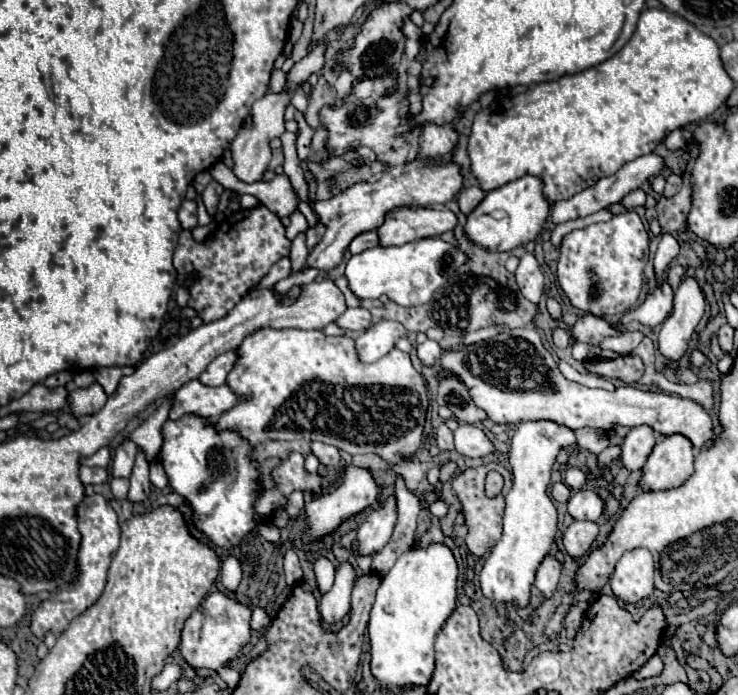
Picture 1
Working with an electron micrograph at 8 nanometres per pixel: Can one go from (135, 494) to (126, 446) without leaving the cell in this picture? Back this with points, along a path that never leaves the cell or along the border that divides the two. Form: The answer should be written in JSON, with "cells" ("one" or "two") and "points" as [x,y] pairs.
{"cells":"two","points":[[128,479],[131,476],[135,464],[136,452],[138,447]]}

